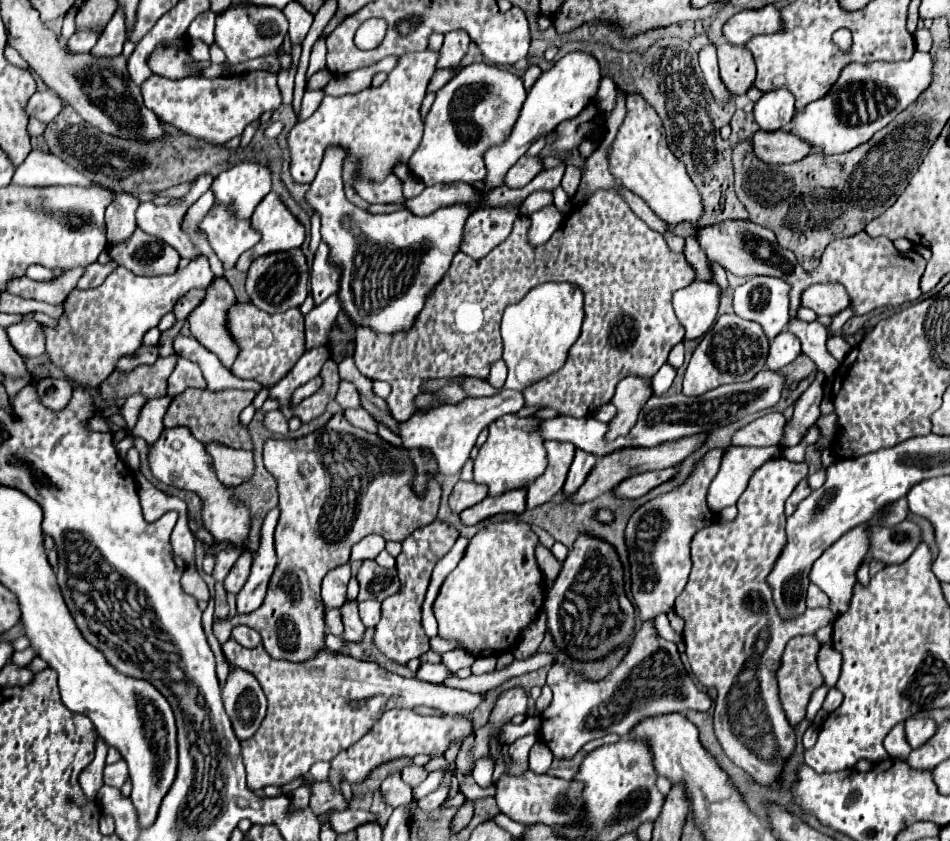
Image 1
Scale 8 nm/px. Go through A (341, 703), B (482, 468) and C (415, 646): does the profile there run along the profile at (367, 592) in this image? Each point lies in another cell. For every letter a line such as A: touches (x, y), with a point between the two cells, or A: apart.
A: apart
B: apart
C: touches (399, 588)

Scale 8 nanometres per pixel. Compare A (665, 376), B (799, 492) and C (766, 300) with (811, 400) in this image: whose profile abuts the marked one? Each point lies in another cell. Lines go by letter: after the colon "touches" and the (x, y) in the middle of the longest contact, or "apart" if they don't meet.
A: apart
B: apart
C: apart

